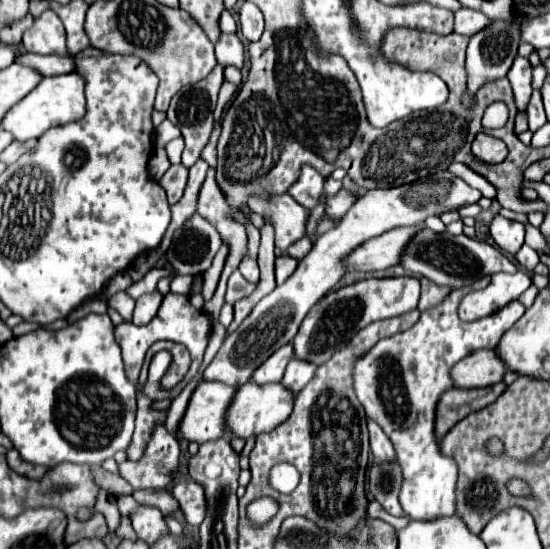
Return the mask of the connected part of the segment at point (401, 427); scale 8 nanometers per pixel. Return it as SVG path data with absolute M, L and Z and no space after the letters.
M491 276L477 279L471 287L451 291L439 305L421 313L421 319L407 331L381 339L367 353L357 357L353 365L353 389L367 417L375 421L385 435L397 445L397 461L403 469L401 507L409 519L429 521L439 515L455 513L455 491L459 467L453 457L441 453L435 435L435 411L441 393L453 387L451 367L477 349L493 349L499 345L505 331L525 313L523 303L511 301L503 309L473 323L461 321L457 307L469 291L487 287Z

